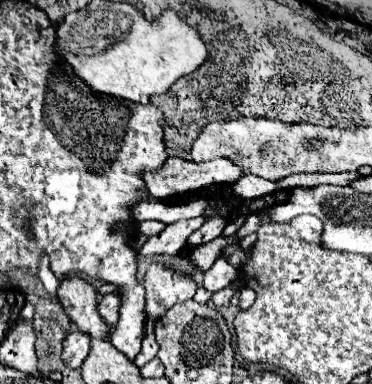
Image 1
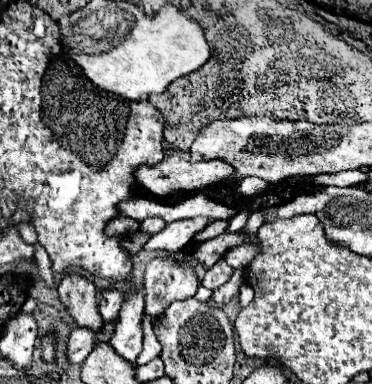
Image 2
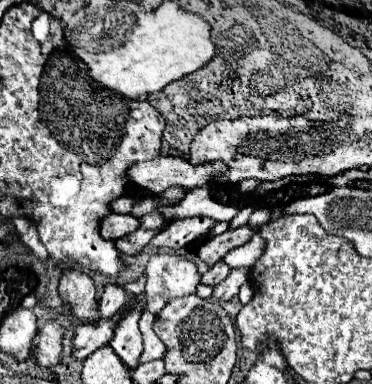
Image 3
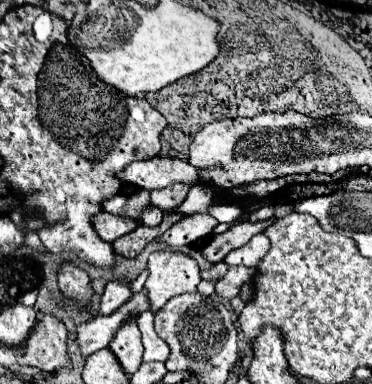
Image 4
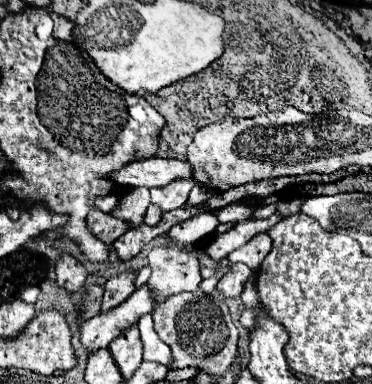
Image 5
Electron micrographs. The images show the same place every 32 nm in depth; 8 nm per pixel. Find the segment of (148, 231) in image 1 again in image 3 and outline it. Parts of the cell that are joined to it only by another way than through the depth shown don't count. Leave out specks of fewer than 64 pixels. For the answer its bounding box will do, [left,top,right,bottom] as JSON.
[141,213,164,230]

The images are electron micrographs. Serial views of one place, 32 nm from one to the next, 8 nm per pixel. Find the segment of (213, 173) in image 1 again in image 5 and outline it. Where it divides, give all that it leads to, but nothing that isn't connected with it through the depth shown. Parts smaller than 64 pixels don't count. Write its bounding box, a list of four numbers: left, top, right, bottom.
[108,156,192,188]

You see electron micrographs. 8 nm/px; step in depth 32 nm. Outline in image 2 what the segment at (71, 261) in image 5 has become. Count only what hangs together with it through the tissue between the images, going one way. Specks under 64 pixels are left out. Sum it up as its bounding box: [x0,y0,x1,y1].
[58,274,104,328]

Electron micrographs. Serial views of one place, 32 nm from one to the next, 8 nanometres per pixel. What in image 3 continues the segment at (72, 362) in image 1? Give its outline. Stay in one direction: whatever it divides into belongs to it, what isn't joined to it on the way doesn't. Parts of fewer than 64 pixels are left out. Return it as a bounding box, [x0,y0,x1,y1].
[72,312,120,360]

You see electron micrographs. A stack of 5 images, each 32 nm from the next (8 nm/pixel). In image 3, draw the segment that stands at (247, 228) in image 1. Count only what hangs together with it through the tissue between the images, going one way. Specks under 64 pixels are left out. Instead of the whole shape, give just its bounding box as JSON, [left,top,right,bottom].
[248,208,270,227]

